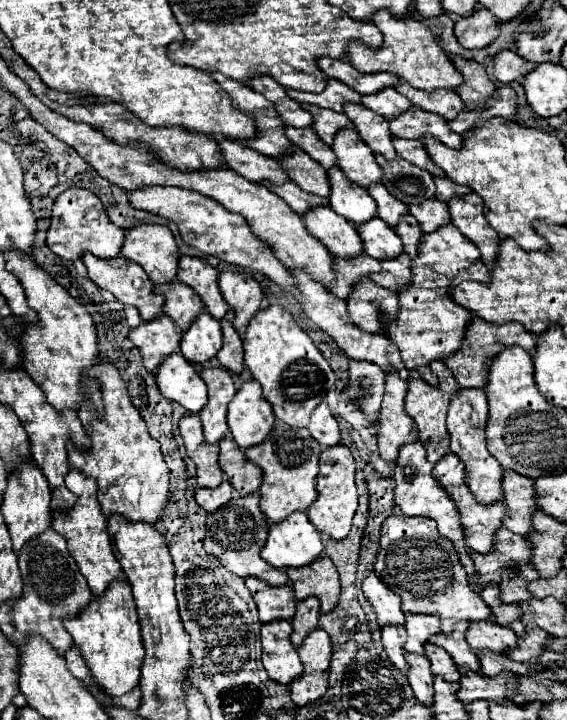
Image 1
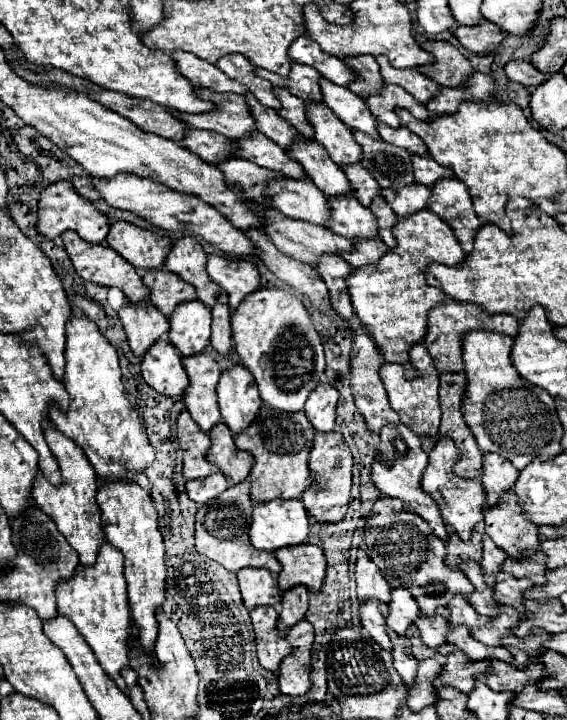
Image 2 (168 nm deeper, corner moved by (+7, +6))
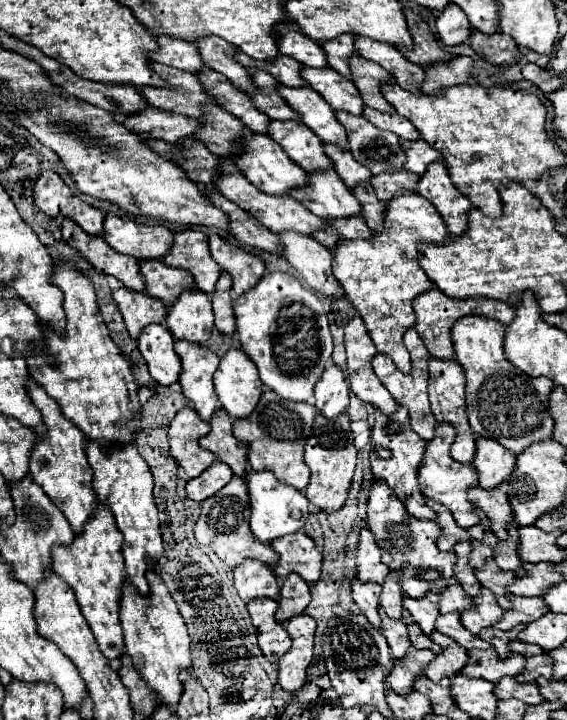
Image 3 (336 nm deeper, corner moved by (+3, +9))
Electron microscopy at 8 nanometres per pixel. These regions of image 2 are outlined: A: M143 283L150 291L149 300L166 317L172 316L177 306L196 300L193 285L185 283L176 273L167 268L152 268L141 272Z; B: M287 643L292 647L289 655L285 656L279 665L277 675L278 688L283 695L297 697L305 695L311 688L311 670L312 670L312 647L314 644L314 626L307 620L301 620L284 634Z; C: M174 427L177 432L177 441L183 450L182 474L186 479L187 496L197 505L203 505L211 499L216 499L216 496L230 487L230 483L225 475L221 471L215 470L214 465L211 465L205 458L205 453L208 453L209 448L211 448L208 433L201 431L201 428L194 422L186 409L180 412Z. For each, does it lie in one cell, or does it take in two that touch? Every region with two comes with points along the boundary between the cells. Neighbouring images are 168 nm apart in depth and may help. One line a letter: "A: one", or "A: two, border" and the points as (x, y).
A: one
B: one
C: two, border (214, 469), (207, 475), (186, 481)

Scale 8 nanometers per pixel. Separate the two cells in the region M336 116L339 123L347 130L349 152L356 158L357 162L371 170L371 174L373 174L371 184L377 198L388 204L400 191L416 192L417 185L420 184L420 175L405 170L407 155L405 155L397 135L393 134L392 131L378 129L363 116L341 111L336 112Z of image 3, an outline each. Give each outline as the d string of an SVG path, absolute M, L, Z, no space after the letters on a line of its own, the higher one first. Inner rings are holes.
M336 112L337 120L347 130L349 152L357 162L365 165L371 174L405 170L407 155L400 138L392 131L378 129L365 117L347 112Z
M401 170L401 172L385 172L372 177L372 186L374 187L377 198L388 204L396 193L416 192L417 185L420 184L420 175L410 173L410 171Z

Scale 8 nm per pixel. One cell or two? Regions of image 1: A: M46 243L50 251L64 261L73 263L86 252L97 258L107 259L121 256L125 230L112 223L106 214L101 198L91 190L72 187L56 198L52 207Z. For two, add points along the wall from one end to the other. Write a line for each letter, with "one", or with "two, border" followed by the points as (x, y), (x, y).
A: one

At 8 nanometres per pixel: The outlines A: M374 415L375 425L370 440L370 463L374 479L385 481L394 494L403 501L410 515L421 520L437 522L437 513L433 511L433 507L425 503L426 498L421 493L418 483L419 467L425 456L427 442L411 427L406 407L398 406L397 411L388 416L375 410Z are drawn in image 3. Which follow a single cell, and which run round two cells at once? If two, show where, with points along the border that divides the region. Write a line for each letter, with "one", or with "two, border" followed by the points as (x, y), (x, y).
A: one

